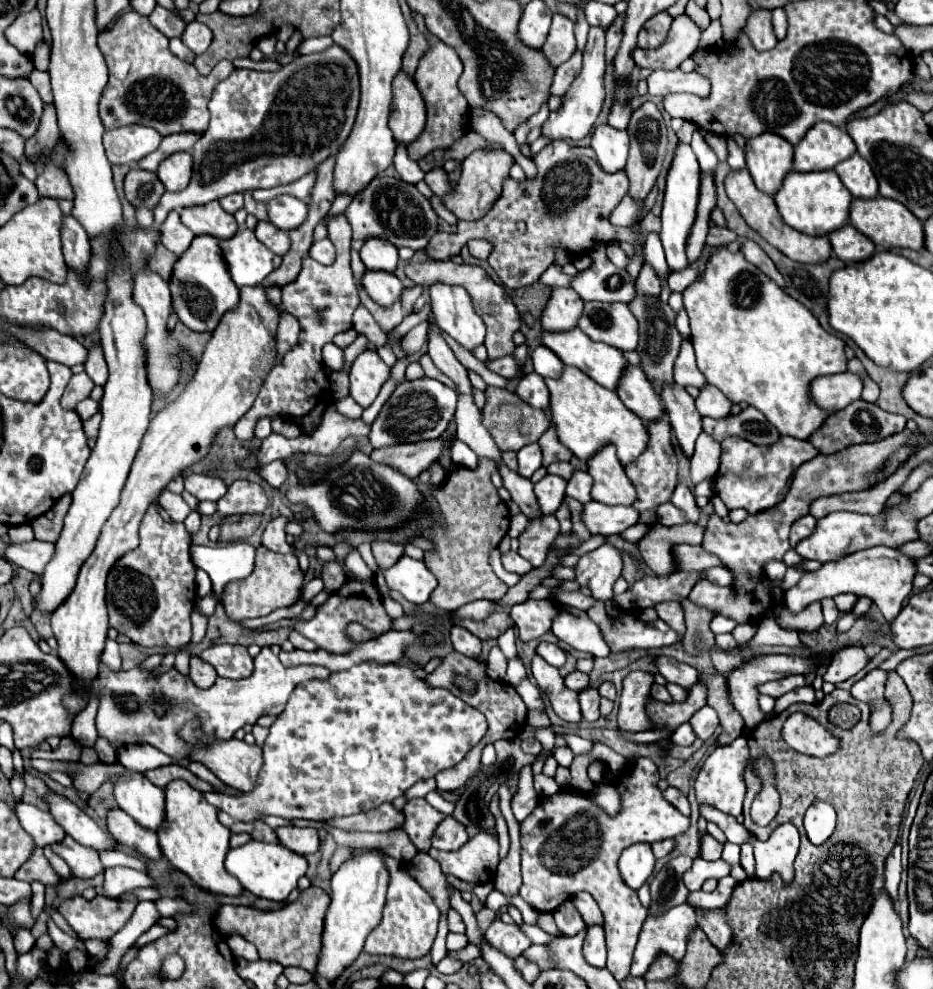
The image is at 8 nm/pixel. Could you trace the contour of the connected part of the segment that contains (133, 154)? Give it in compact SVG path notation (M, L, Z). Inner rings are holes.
M126 125L104 133L104 147L112 165L134 165L156 151L162 135L146 125Z

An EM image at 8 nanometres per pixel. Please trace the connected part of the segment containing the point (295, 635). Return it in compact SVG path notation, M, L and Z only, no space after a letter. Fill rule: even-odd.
M292 631L292 633L290 633L290 643L292 643L296 649L308 649L308 651L318 651L318 649L320 649L314 641L306 639L306 637L304 637L302 633L298 633L298 631Z

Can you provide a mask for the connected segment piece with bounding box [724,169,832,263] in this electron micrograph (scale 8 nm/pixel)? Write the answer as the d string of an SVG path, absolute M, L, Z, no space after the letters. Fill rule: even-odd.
M740 169L740 171L730 171L726 175L726 193L732 199L732 203L738 207L738 211L742 213L744 221L758 231L770 245L774 245L778 251L782 251L786 257L790 257L792 261L798 263L822 263L832 255L832 247L828 239L808 239L808 235L800 235L800 231L792 231L792 227L788 227L782 219L780 213L776 209L774 197L758 191L758 187L754 185L748 169Z

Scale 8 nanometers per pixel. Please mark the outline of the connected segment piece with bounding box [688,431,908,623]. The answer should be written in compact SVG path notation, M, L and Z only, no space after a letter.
M896 433L890 435L878 443L864 443L864 445L852 445L844 451L838 451L834 455L818 455L812 461L804 463L792 481L792 487L786 495L786 499L766 511L760 511L758 515L748 515L742 523L726 523L716 513L710 515L702 547L714 555L718 555L726 569L732 571L734 583L730 587L718 587L708 581L698 581L694 589L690 591L688 599L692 599L696 605L706 607L706 609L716 609L720 615L734 619L736 623L748 623L748 621L758 621L762 613L766 613L772 605L772 591L770 591L770 579L764 575L762 565L770 559L782 561L786 551L790 551L788 535L792 523L796 519L804 517L810 513L810 505L814 499L820 497L830 497L830 495L840 495L848 491L860 491L864 489L876 475L876 471L886 463L888 455L906 441L908 435Z

